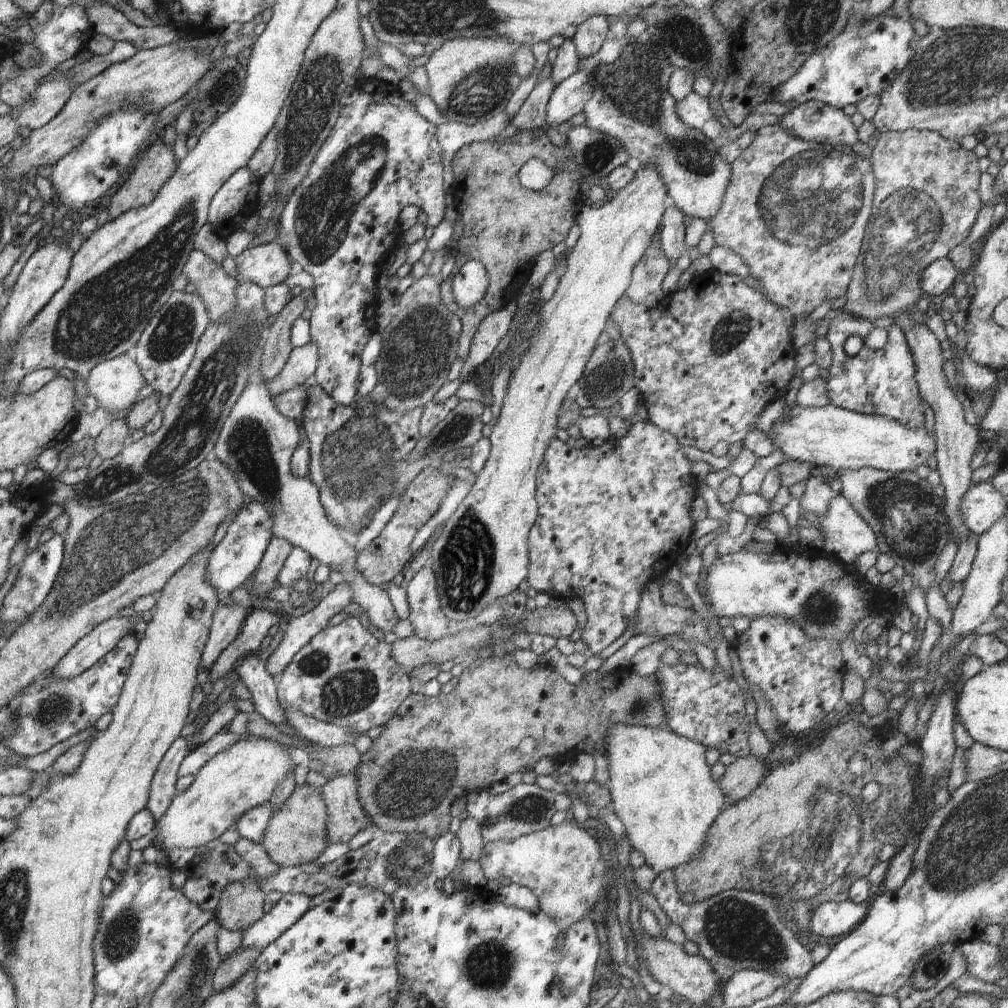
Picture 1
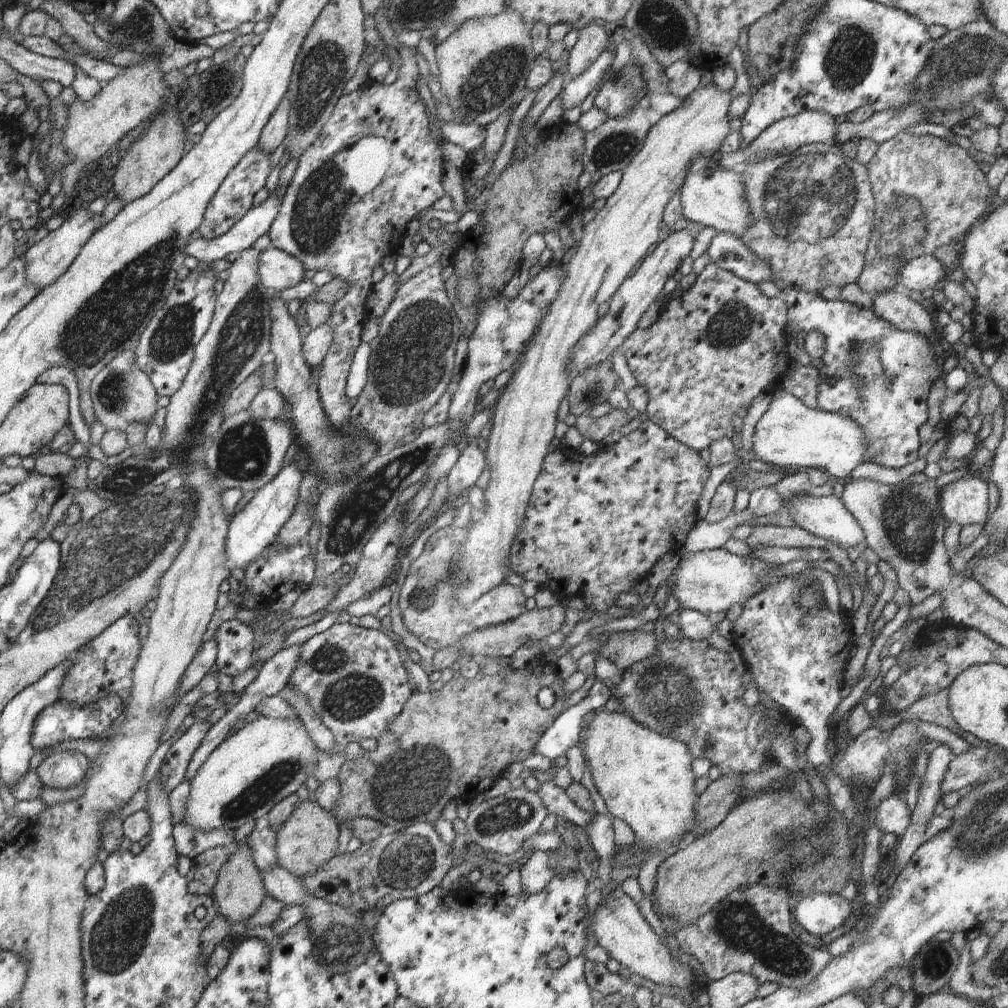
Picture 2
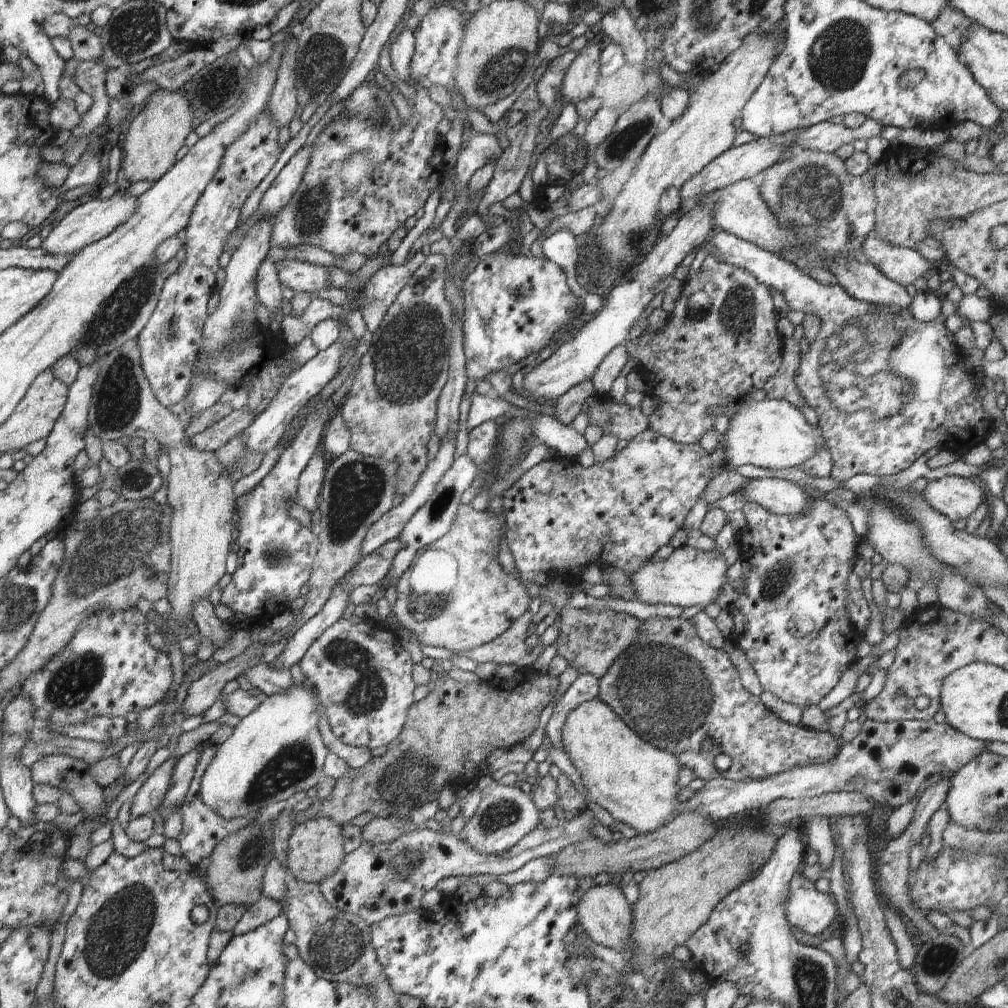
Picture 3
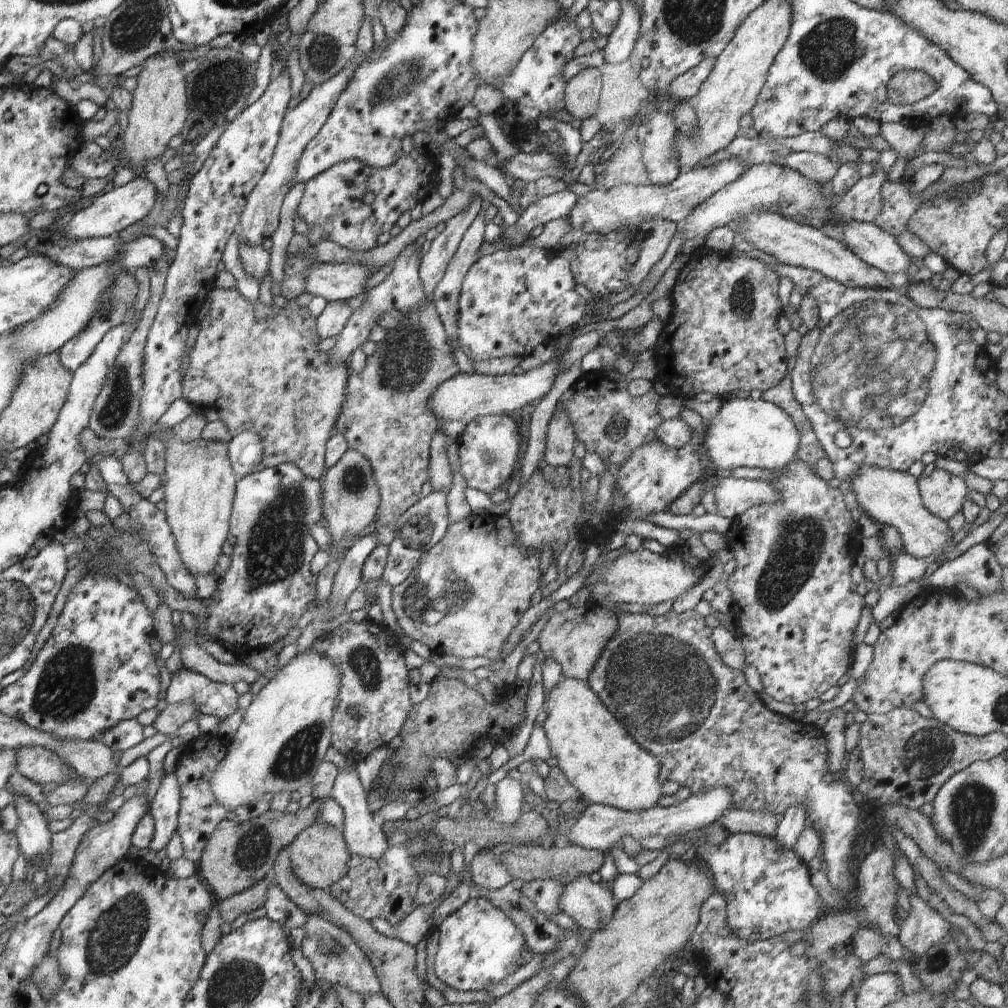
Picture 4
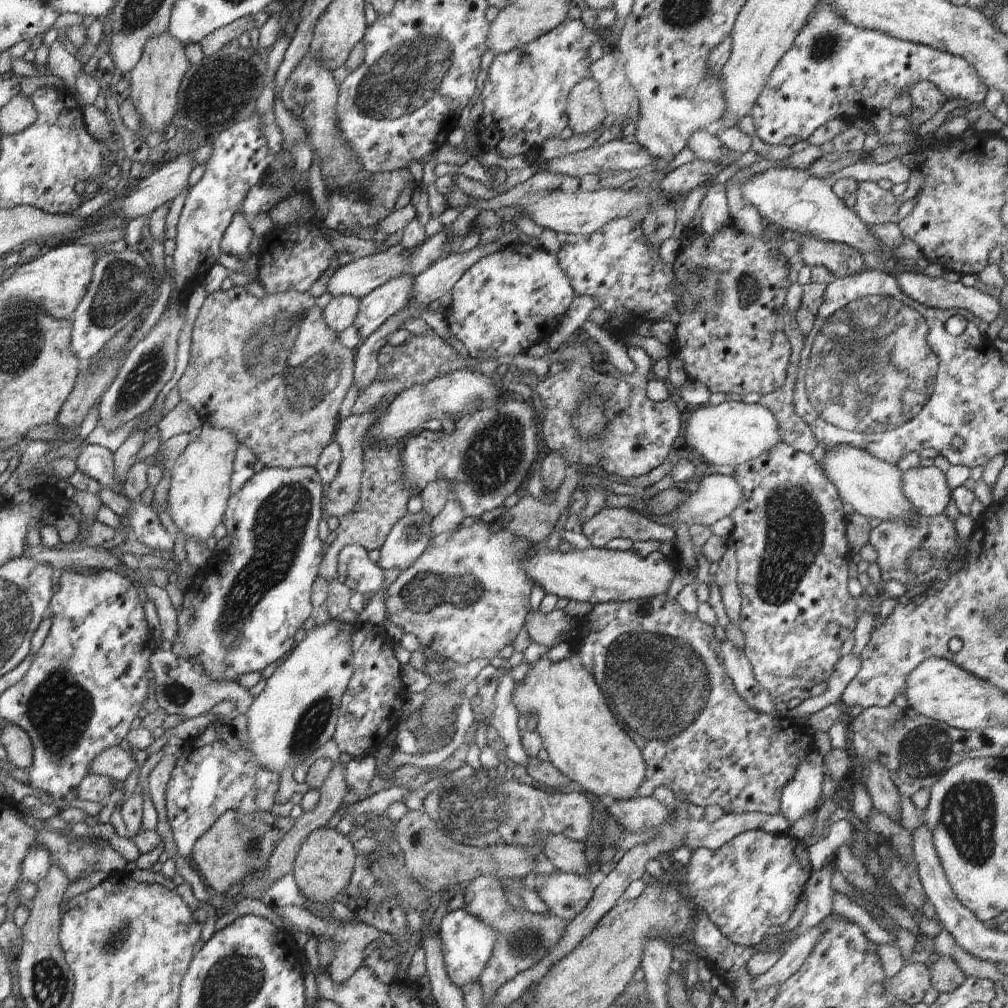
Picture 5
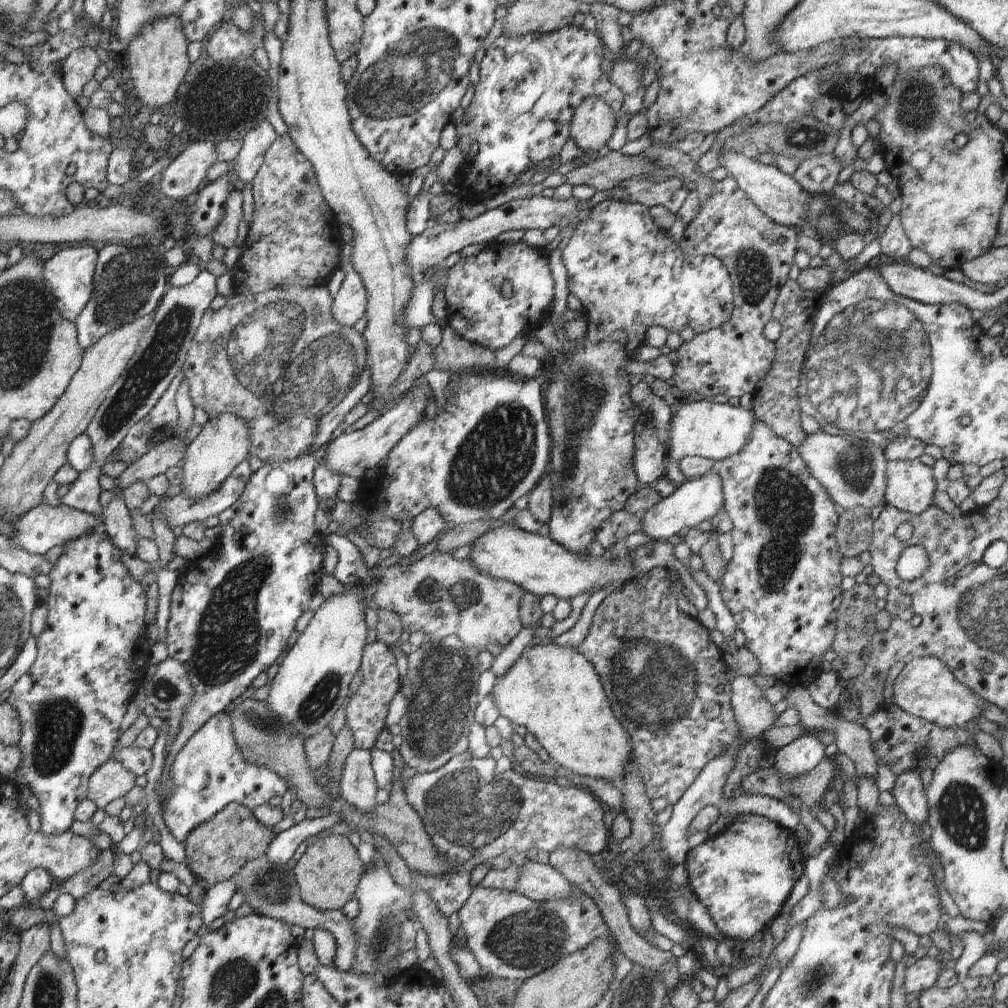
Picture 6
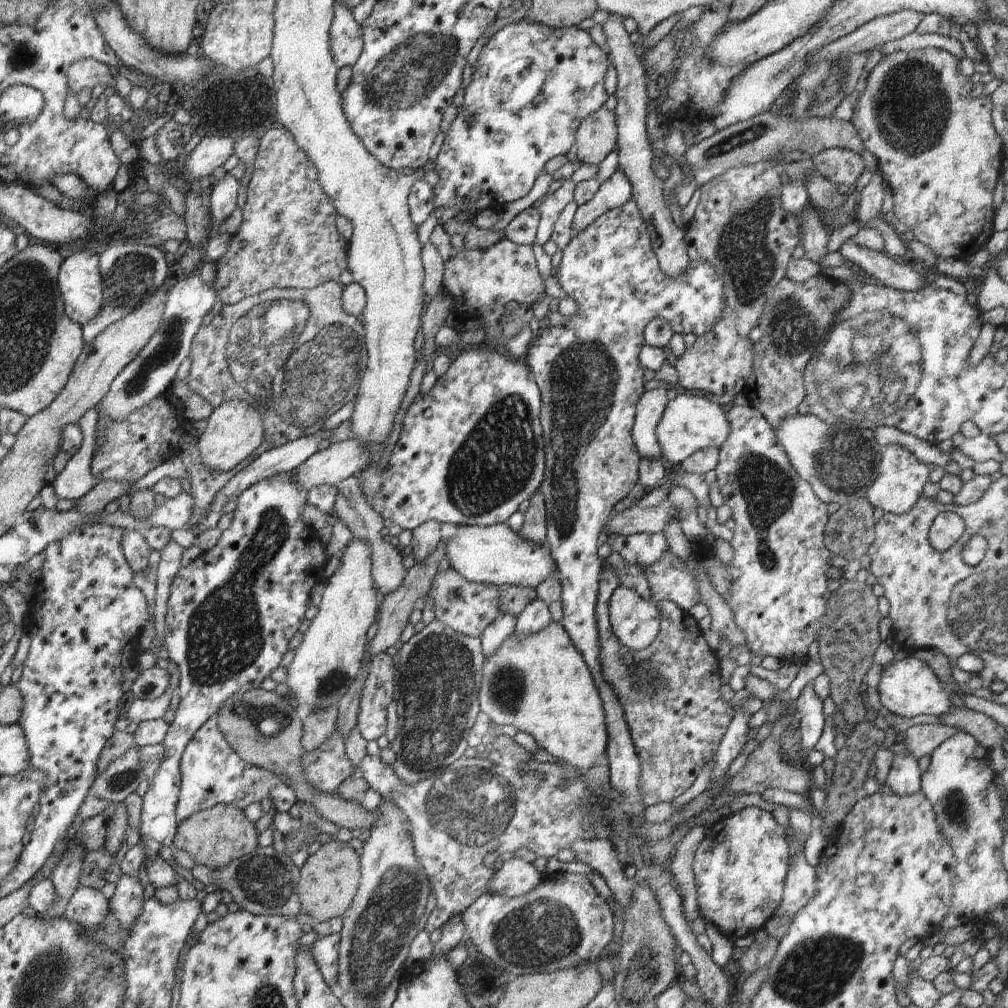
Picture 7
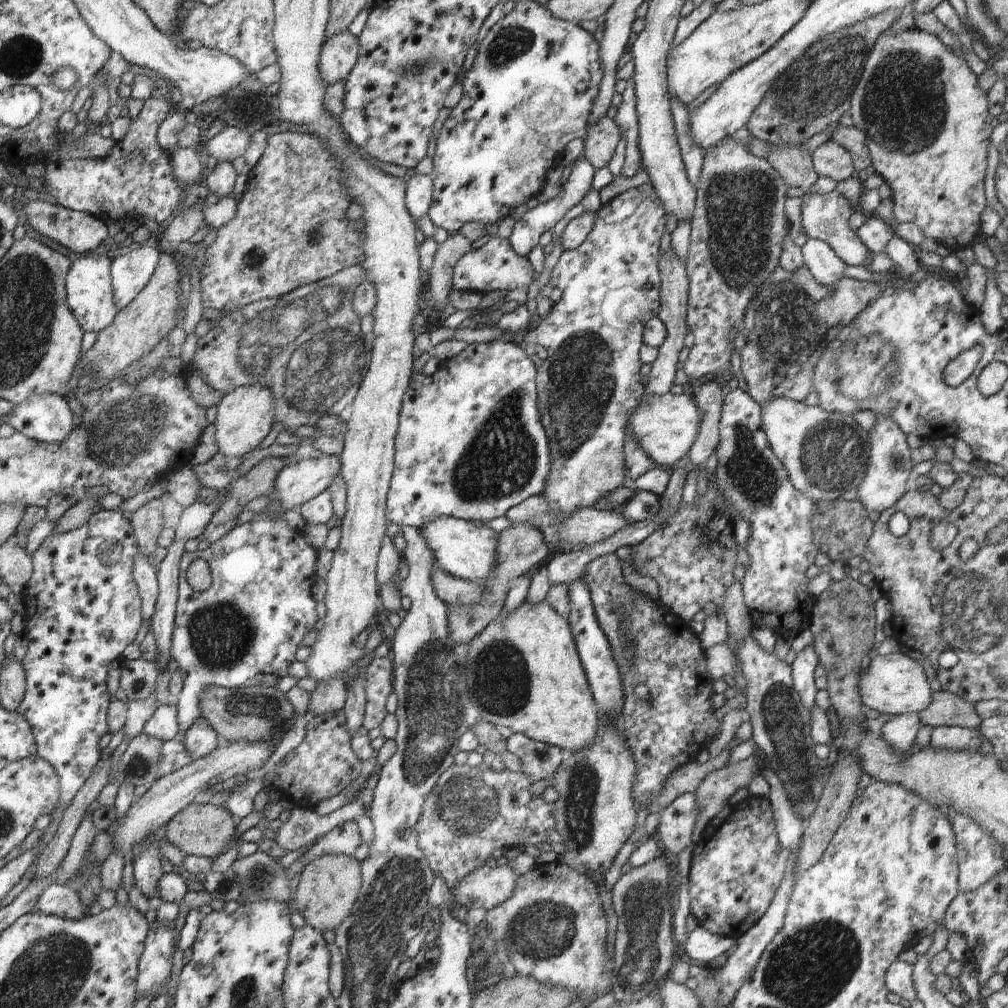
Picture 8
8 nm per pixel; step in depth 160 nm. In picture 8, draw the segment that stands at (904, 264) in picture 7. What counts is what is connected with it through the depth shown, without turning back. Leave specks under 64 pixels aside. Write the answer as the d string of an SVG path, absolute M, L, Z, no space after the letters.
M836 190L825 194L812 193L810 196L804 194L802 198L801 217L805 234L810 239L826 242L847 266L866 266L870 251L864 246L857 233L848 228L848 219L854 212L848 200Z

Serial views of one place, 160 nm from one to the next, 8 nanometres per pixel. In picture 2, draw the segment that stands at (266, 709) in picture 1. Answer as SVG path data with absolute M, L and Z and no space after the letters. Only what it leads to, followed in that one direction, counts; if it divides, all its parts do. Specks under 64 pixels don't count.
M234 619L220 624L213 636L218 644L219 673L237 677L254 663L254 634L244 622Z

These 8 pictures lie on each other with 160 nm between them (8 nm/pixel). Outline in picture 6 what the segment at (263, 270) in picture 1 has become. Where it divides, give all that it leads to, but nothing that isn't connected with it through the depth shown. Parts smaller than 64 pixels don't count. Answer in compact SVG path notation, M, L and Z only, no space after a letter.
M535 195L527 199L511 200L496 209L488 209L484 214L473 220L462 219L450 224L438 222L434 227L428 227L424 230L421 235L413 235L406 251L407 263L411 272L410 276L414 277L423 273L430 267L439 267L447 256L450 256L452 252L461 251L464 247L493 242L504 231L516 229L526 231L533 228L545 231L556 224L561 229L568 226L568 224L578 224L589 215L591 208L588 207L588 202L577 201L574 197L563 201Z

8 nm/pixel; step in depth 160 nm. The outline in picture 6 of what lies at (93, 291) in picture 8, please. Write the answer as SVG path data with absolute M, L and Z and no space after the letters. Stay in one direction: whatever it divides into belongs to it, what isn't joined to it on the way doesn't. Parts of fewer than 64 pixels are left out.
M78 246L60 250L49 260L43 262L43 273L49 284L57 303L56 308L60 314L74 322L76 317L84 310L93 294L93 276L97 263L98 251L91 246Z

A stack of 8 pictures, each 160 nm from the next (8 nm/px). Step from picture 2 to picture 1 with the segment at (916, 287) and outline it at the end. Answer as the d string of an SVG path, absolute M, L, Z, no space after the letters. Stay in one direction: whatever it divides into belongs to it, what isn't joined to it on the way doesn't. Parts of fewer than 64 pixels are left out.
M942 258L932 262L920 274L920 288L929 297L941 298L951 293L953 286L961 278L950 258Z

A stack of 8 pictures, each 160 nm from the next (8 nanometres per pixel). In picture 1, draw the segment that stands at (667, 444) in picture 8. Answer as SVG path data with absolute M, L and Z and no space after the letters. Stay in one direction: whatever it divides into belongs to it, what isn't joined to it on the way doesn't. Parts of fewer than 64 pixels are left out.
M828 404L822 407L788 406L780 420L767 432L774 449L782 450L785 459L810 462L815 467L828 466L838 470L860 470L871 467L882 471L916 471L936 452L935 434L923 425L910 430L898 420L859 414Z

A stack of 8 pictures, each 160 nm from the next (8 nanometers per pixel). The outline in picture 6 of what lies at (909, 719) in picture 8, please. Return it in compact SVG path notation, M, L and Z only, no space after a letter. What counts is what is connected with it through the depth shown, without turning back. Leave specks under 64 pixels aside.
M906 769L896 775L895 784L890 790L906 818L914 824L927 822L929 815L928 801L920 775L912 769Z

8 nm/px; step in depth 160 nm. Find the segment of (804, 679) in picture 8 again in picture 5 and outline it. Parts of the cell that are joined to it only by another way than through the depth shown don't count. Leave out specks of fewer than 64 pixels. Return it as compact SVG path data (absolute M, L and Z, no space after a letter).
M818 750L810 751L799 763L793 777L781 792L781 810L790 826L802 814L815 811L822 802L823 756Z

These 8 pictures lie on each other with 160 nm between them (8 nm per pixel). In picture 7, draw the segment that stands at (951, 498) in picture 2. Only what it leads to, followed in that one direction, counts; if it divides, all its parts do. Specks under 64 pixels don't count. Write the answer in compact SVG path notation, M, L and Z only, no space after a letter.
M888 444L882 447L879 473L874 484L868 488L865 500L874 508L880 508L884 513L896 515L906 514L914 508L914 504L922 498L924 485L929 482L930 471L927 464L916 459L900 444Z

